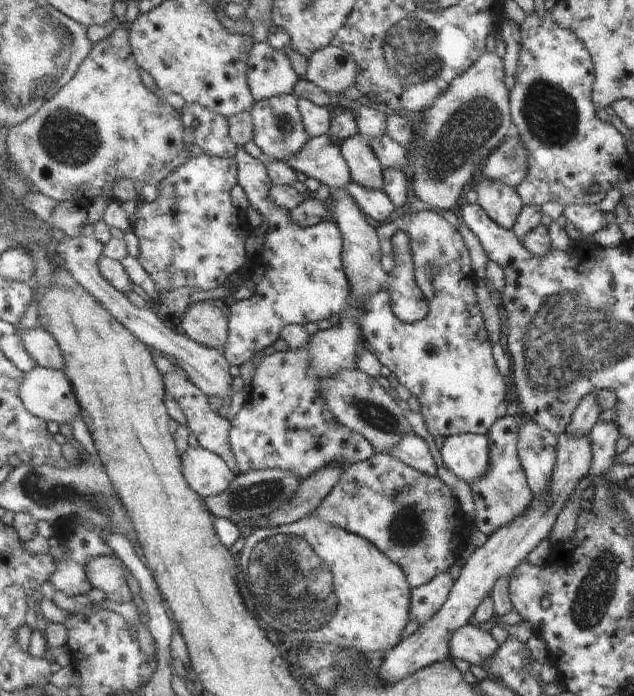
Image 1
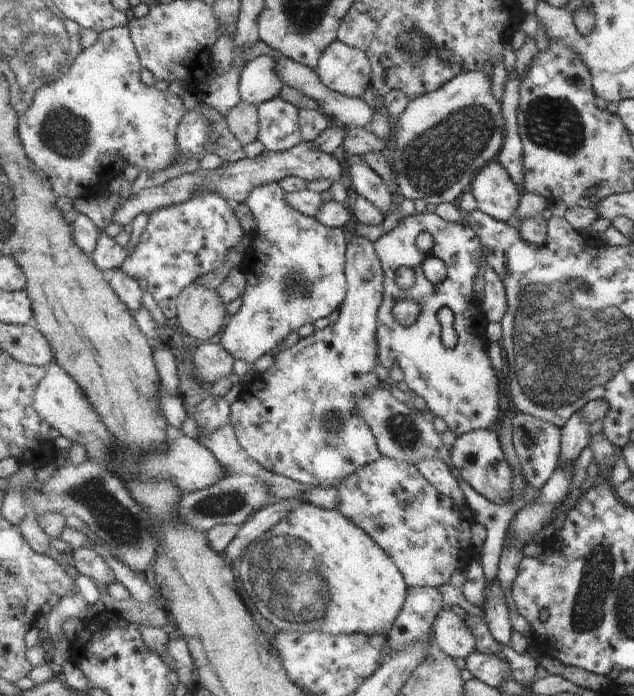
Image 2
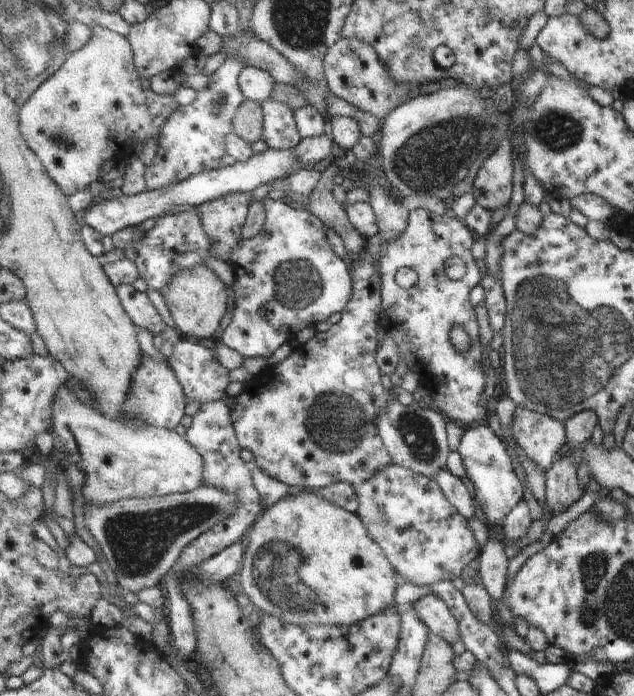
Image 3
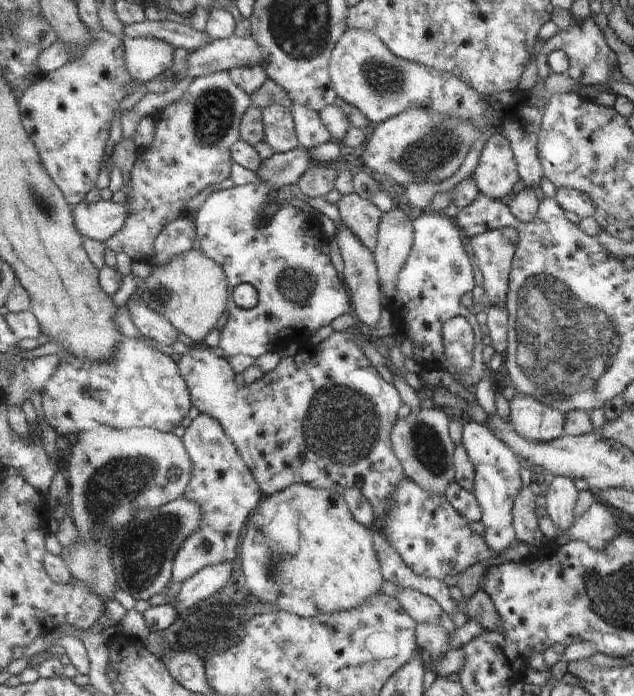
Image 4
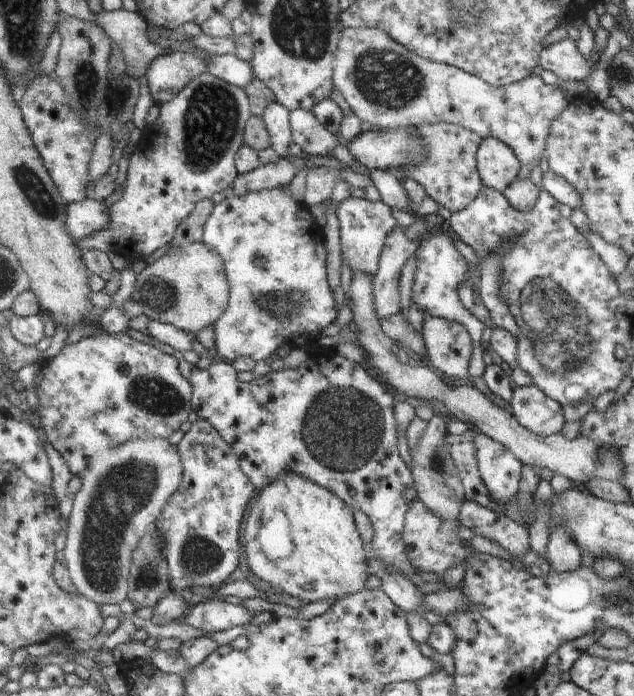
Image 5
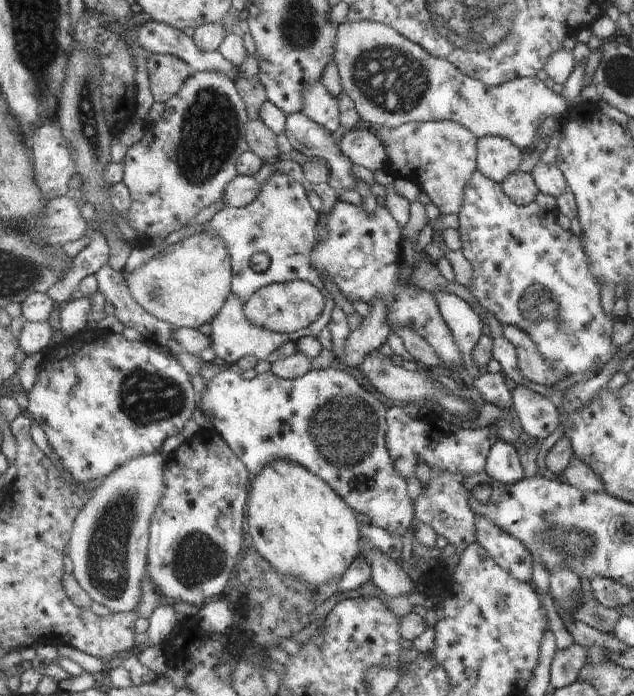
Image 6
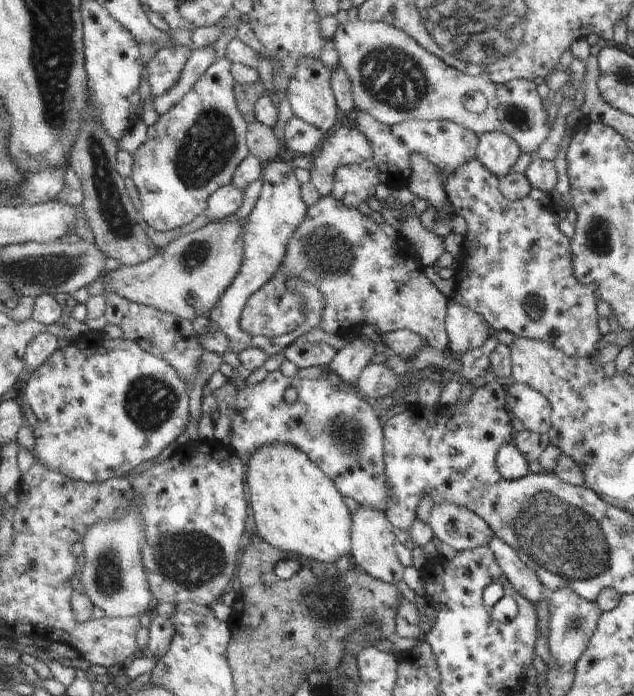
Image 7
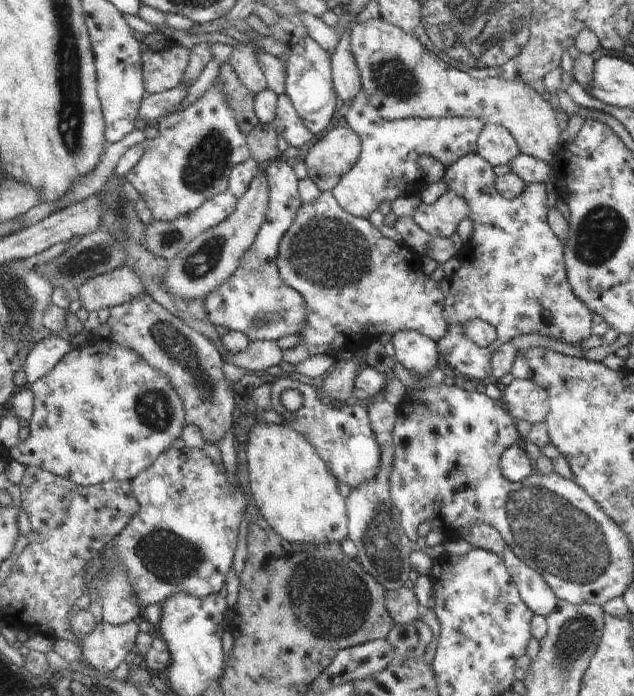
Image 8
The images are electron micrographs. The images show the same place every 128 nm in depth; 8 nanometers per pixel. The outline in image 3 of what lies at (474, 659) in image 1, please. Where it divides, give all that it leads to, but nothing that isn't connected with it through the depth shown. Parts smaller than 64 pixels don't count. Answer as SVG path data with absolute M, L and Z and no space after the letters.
M437 595L421 596L411 603L410 607L419 612L421 622L429 627L430 632L445 638L449 644L453 644L453 642L462 638L459 620L451 614L451 610L449 610L445 601Z

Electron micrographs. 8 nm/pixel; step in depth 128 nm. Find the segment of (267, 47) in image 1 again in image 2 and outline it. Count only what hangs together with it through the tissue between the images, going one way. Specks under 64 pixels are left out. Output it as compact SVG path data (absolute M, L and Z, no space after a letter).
M264 54L248 60L240 72L240 98L256 107L279 97L284 87L273 56Z

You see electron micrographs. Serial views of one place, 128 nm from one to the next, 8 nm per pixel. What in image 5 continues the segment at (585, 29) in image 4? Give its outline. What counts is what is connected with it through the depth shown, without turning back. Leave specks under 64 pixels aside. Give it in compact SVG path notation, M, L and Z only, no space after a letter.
M568 38L546 46L540 53L540 66L553 72L559 80L585 80L591 72L591 66L599 61L599 50L593 49L591 56L585 58L576 42Z

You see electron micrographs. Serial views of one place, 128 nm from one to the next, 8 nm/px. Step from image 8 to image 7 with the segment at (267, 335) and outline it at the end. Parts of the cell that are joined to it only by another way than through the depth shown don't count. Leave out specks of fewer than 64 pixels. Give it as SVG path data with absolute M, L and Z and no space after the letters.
M278 159L270 161L265 165L262 176L262 188L259 198L254 204L253 210L247 217L245 224L245 260L241 265L240 273L237 274L233 284L225 290L216 308L211 310L208 318L217 322L220 330L229 338L231 342L231 352L239 354L247 348L259 348L267 356L277 356L284 352L288 346L297 342L299 336L320 328L321 316L325 310L325 297L318 286L314 283L307 284L299 278L287 278L288 287L295 292L299 292L309 306L309 314L305 324L301 324L297 330L289 334L278 337L264 337L245 332L240 325L241 313L247 306L248 298L257 294L273 276L277 276L283 268L285 256L287 256L287 246L296 233L297 228L305 222L308 217L309 207L302 195L302 184L297 180L293 166L290 162Z

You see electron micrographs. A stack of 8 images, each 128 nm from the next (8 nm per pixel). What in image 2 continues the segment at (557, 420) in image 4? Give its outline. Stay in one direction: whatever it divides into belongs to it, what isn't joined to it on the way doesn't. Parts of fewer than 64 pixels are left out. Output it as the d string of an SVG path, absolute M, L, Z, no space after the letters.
M519 412L512 418L512 428L512 444L524 477L529 485L541 488L556 469L557 456L560 452L560 429L530 414Z

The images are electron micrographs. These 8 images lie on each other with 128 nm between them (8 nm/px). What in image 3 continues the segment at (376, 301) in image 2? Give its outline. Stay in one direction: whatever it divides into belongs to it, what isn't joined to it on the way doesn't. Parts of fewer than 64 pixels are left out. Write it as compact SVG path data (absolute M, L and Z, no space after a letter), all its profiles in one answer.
M365 250L361 256L359 256L359 264L350 267L352 273L352 286L353 294L352 300L349 301L348 309L342 312L342 318L336 325L331 325L328 331L324 333L316 333L315 336L310 339L303 348L299 348L297 352L292 352L284 361L271 365L267 370L255 375L249 382L243 384L243 392L236 396L231 397L222 389L223 380L229 376L229 372L215 356L215 350L213 343L206 343L199 340L192 340L183 337L175 346L173 354L167 358L169 364L176 372L177 378L181 382L181 386L184 387L185 394L188 398L195 400L200 405L209 404L210 402L217 402L217 400L225 400L229 410L231 410L233 424L236 426L236 435L240 440L242 448L250 450L254 456L253 464L263 469L265 474L269 474L271 478L276 478L287 484L289 488L301 487L304 489L324 489L326 486L331 486L333 483L349 483L351 486L361 486L363 482L369 482L377 472L381 472L385 466L393 466L392 455L389 454L388 447L385 446L384 440L381 438L381 432L379 426L377 426L377 418L381 416L389 408L391 402L397 400L396 390L387 390L383 388L381 380L383 380L383 373L380 366L377 364L378 349L382 343L381 330L381 315L382 315L382 276L377 276L377 268L375 268L375 262L373 262L373 256Z

